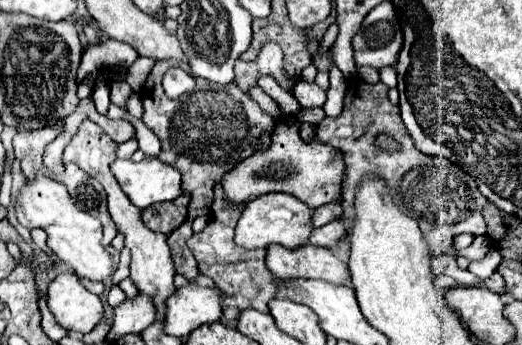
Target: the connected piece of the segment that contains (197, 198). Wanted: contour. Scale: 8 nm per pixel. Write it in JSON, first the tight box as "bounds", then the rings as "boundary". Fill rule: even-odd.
{"bounds":[143,60,275,280],"boundary":[[[169,60],[155,62],[145,86],[143,86],[143,122],[151,128],[161,140],[161,162],[171,164],[183,174],[183,192],[191,194],[189,216],[175,232],[169,234],[167,242],[173,254],[177,274],[193,280],[197,272],[197,260],[193,252],[187,248],[187,240],[193,236],[193,220],[197,216],[209,214],[209,206],[213,202],[213,186],[215,182],[235,168],[241,160],[253,154],[253,146],[257,144],[261,132],[273,130],[275,122],[269,114],[265,114],[255,100],[237,90],[235,82],[229,86],[217,86],[213,82],[205,82],[197,78],[197,88],[193,94],[185,98],[167,98],[161,86],[163,74],[169,70]]]}

